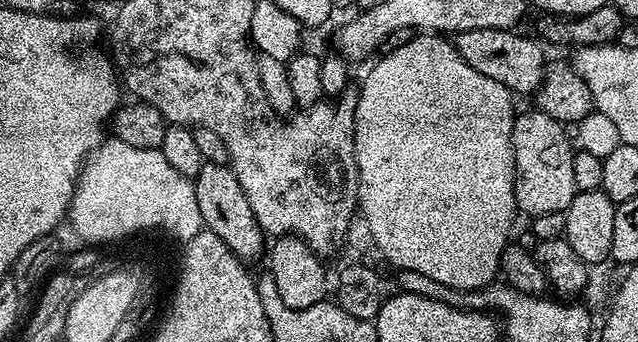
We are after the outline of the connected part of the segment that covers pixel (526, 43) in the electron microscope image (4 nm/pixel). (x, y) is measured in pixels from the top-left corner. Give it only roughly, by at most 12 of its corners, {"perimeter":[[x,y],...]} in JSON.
{"perimeter":[[517,29],[453,35],[456,52],[511,95],[533,95],[548,57]]}

